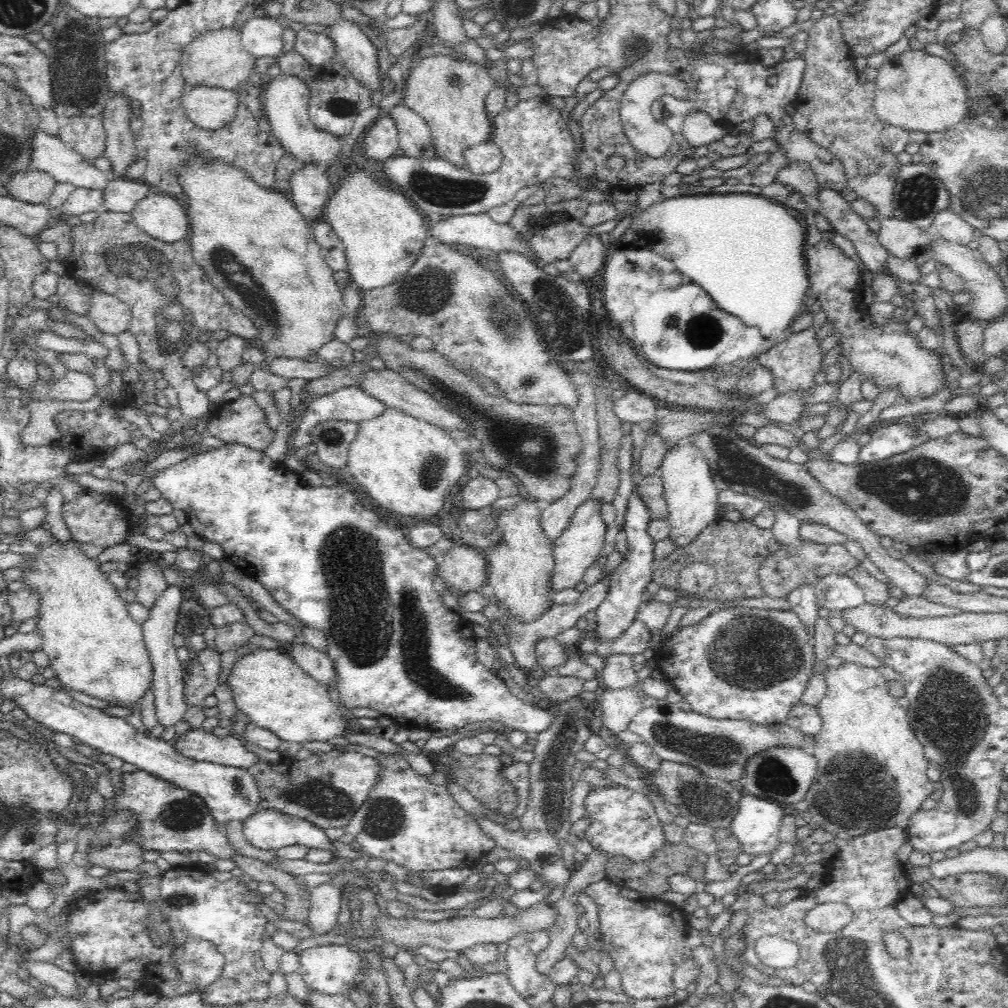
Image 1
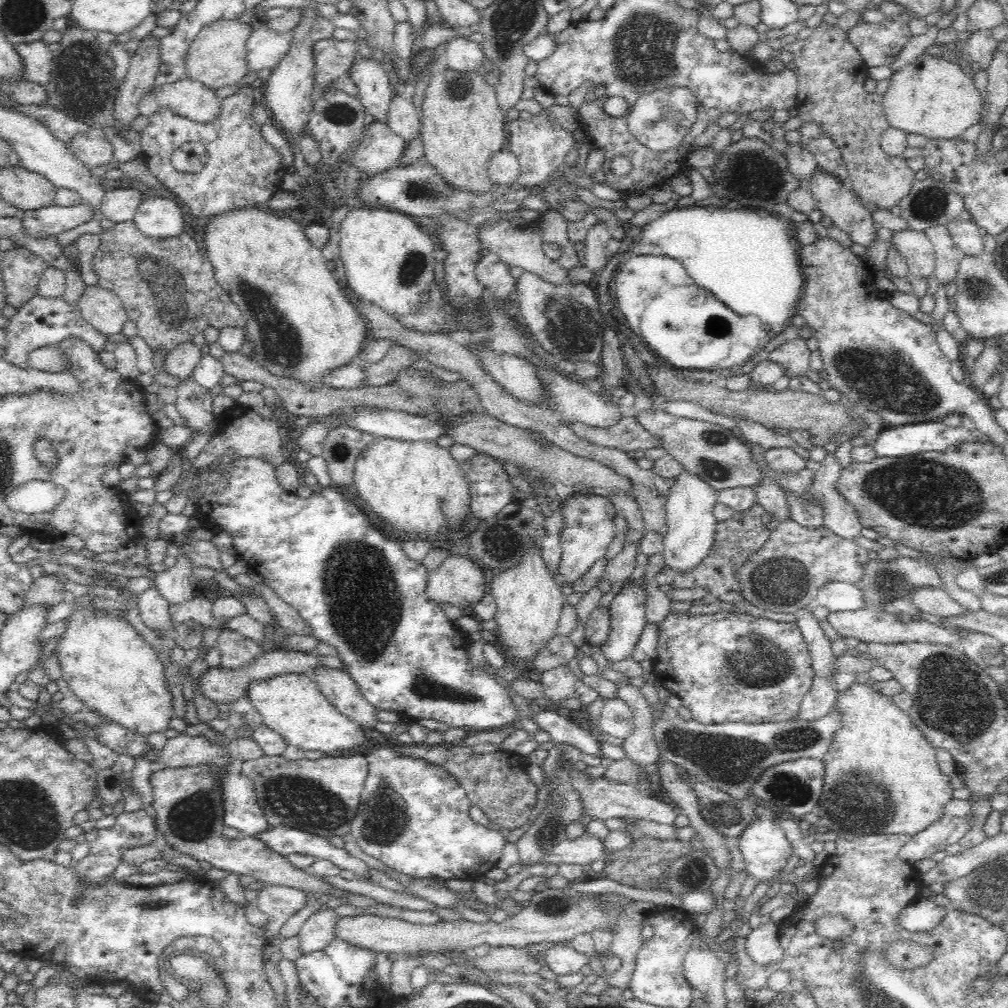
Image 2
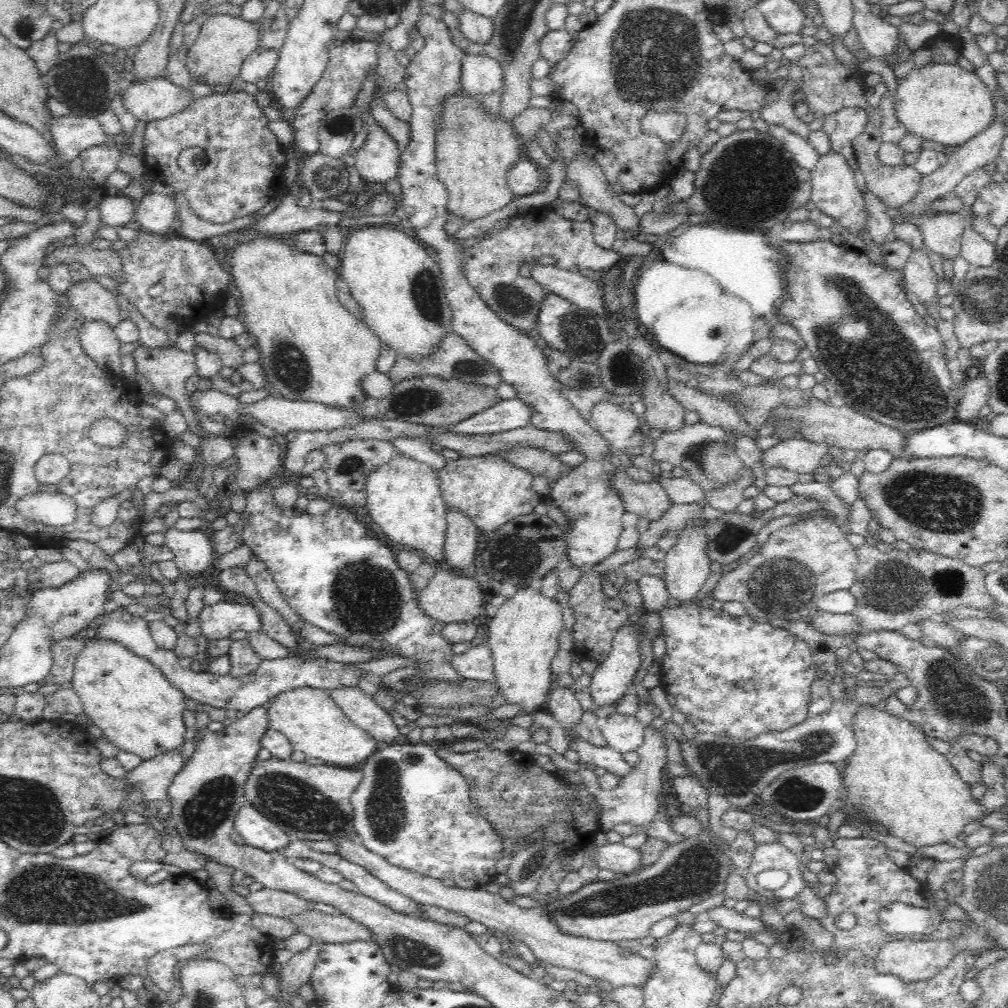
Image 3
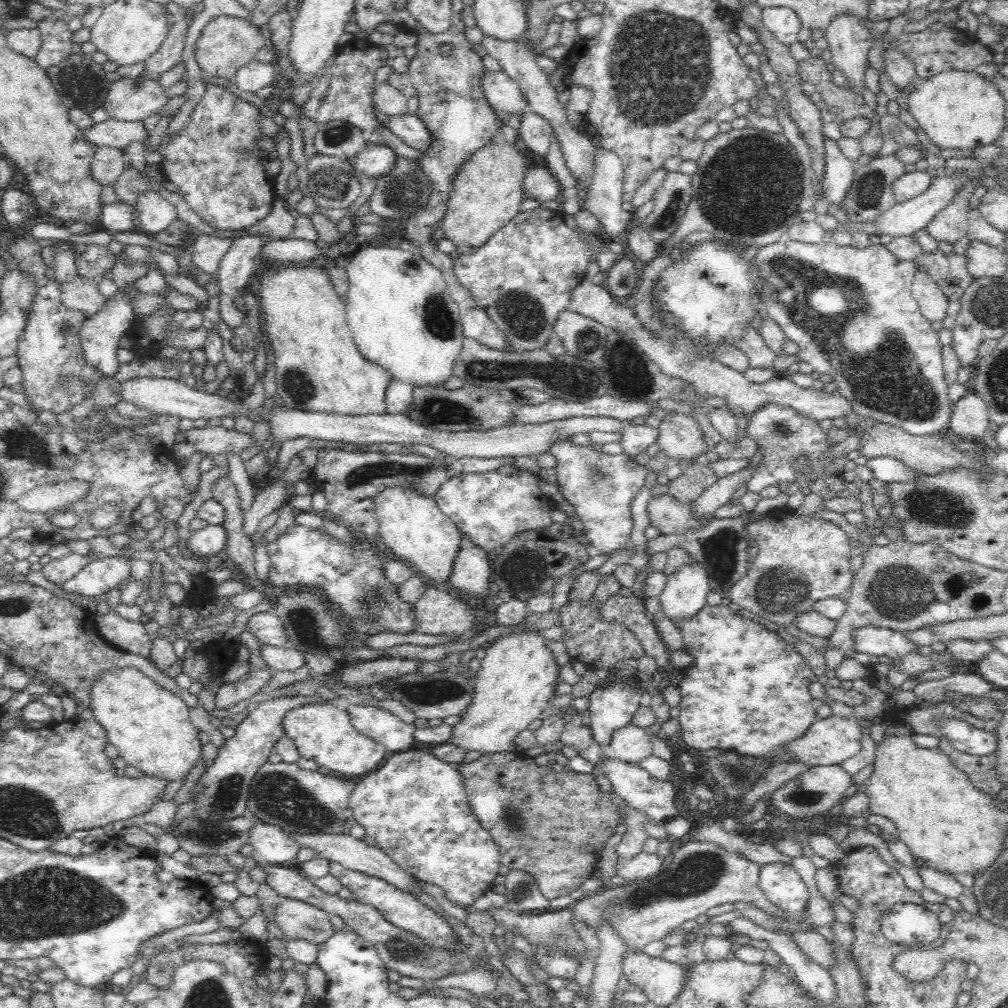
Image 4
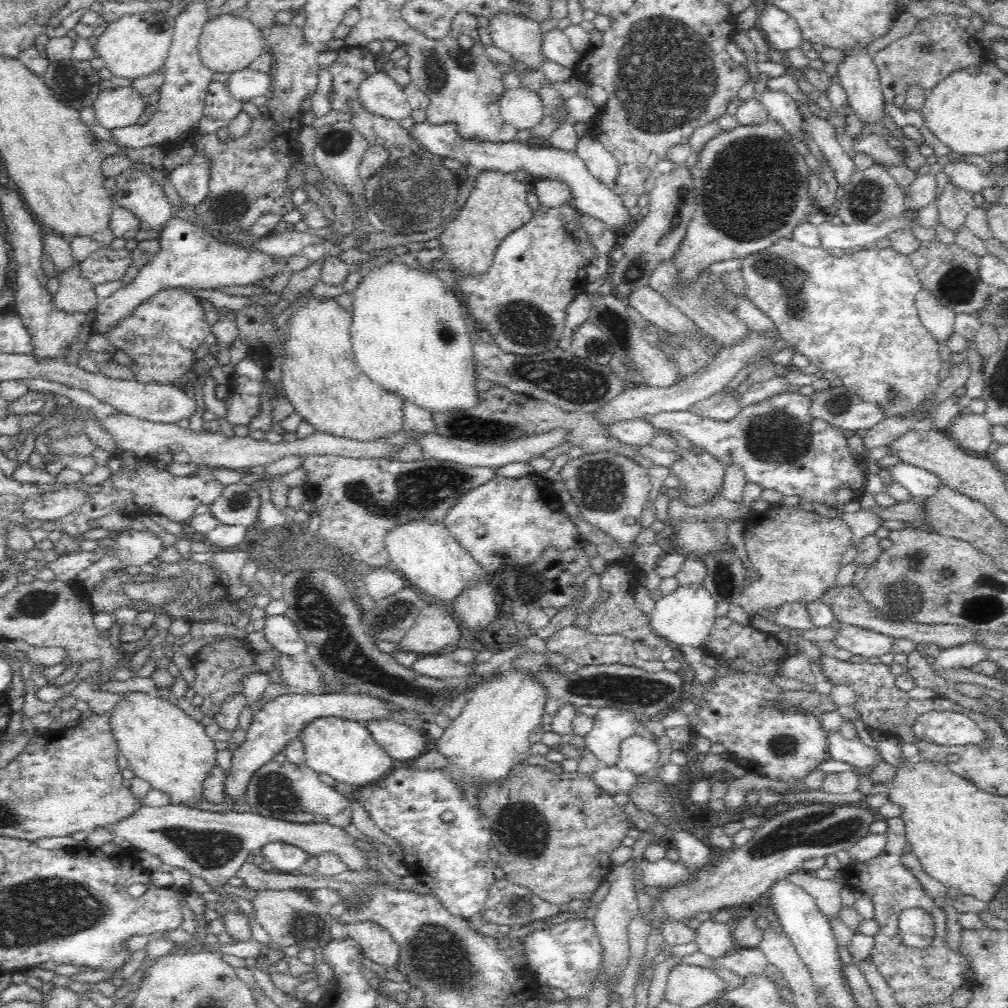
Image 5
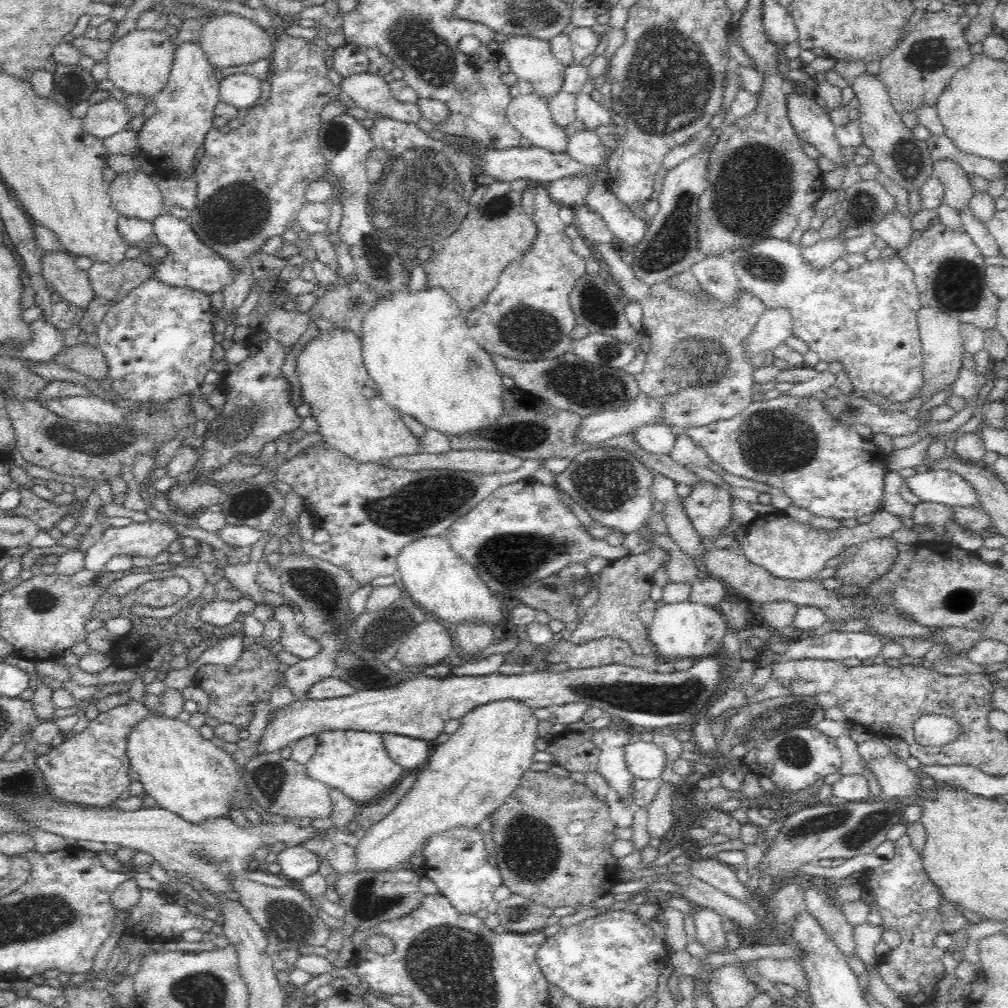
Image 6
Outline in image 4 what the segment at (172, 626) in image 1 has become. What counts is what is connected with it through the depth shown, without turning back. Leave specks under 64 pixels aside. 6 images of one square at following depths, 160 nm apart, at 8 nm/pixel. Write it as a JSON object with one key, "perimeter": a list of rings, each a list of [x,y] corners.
{"perimeter":[[[212,524],[191,533],[189,537],[188,552],[202,561],[221,557],[227,541],[224,528]]]}

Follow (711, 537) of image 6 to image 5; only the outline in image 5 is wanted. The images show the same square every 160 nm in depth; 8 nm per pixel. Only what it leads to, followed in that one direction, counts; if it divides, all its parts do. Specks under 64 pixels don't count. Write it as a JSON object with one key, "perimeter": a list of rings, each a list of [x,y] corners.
{"perimeter":[[[698,446],[678,448],[675,452],[678,458],[672,464],[671,474],[686,485],[684,504],[698,507],[710,502],[723,487],[725,464]]]}

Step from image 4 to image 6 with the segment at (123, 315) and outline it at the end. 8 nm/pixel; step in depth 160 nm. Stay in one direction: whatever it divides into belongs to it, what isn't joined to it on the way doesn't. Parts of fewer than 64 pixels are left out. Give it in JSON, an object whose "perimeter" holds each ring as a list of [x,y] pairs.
{"perimeter":[[[168,208],[152,222],[156,240],[166,246],[166,257],[153,268],[151,279],[166,286],[188,288],[208,296],[224,291],[236,278],[236,267],[228,257],[204,243],[186,222],[173,215]]]}

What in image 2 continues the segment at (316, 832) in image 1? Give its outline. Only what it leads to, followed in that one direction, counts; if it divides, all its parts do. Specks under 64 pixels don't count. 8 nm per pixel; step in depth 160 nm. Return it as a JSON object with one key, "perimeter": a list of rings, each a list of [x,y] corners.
{"perimeter":[[[278,824],[268,826],[256,839],[262,841],[268,850],[284,858],[288,854],[304,854],[312,856],[315,860],[330,860],[340,870],[348,870],[360,879],[370,881],[369,868],[360,858],[354,858],[348,850],[336,848],[334,844],[330,844],[330,840],[312,832]]]}

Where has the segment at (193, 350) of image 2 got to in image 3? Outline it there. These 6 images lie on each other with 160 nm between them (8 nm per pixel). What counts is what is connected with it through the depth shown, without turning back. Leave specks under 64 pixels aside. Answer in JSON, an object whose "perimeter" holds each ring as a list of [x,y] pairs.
{"perimeter":[[[141,345],[134,350],[133,356],[137,363],[138,377],[145,376],[158,391],[170,397],[178,404],[182,415],[186,419],[187,430],[192,430],[200,440],[206,432],[200,430],[200,426],[198,426],[198,420],[196,420],[196,416],[194,416],[194,410],[189,406],[188,394],[190,392],[186,389],[186,381],[190,376],[196,374],[195,350],[192,352],[184,352],[184,350],[175,347],[154,349]]]}

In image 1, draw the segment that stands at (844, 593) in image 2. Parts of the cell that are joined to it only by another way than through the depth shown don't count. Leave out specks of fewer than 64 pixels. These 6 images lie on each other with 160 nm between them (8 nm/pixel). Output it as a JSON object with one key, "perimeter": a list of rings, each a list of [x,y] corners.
{"perimeter":[[[828,574],[821,581],[820,584],[814,584],[817,602],[822,608],[827,608],[834,614],[856,608],[865,602],[863,589],[851,577],[845,574]]]}

